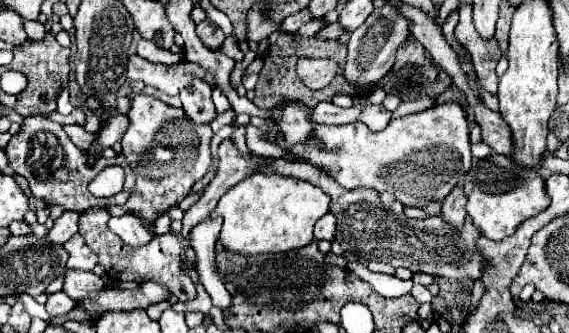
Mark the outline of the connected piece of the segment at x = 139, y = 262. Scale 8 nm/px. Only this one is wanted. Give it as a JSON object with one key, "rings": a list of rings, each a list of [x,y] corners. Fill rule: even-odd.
{"rings":[[[90,207],[81,213],[81,219],[79,219],[79,235],[85,237],[85,243],[99,255],[99,265],[105,267],[107,275],[115,281],[135,281],[135,283],[155,281],[155,283],[173,287],[175,291],[177,285],[171,281],[181,275],[179,257],[182,257],[183,253],[181,241],[177,239],[177,235],[155,235],[151,243],[143,247],[131,247],[109,230],[109,219],[110,213],[103,207]]]}

